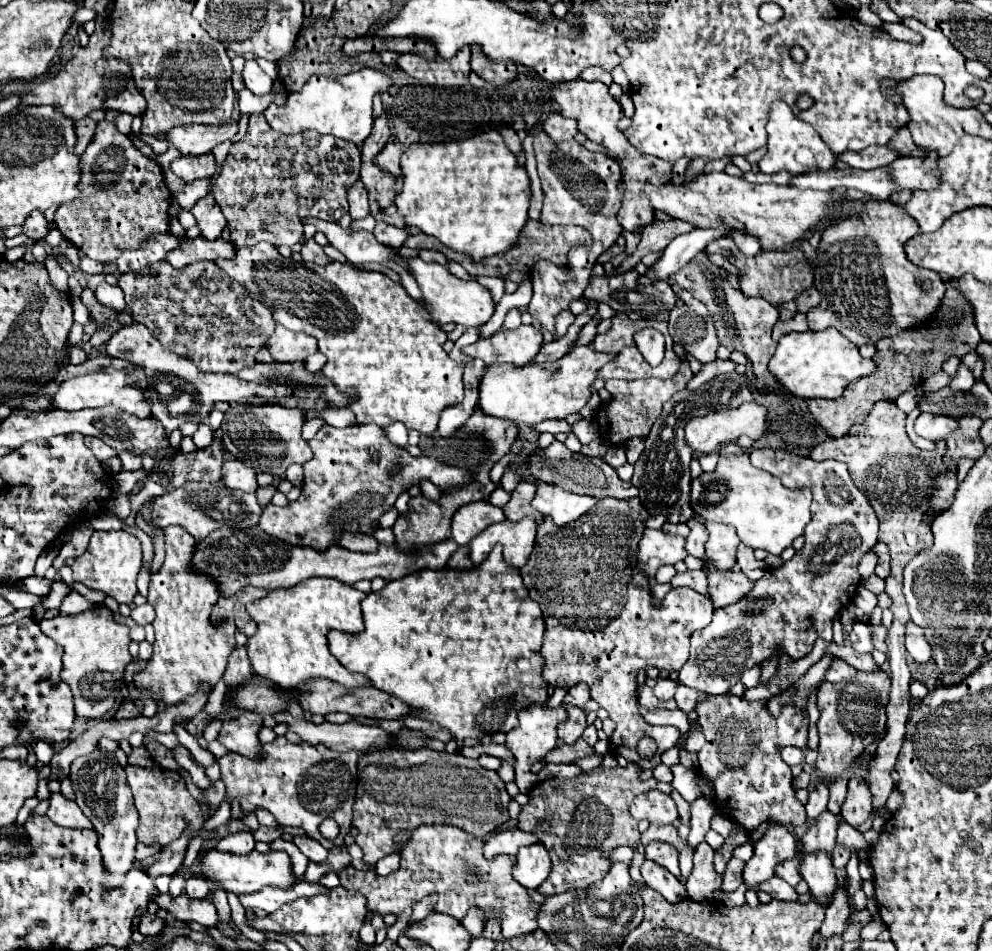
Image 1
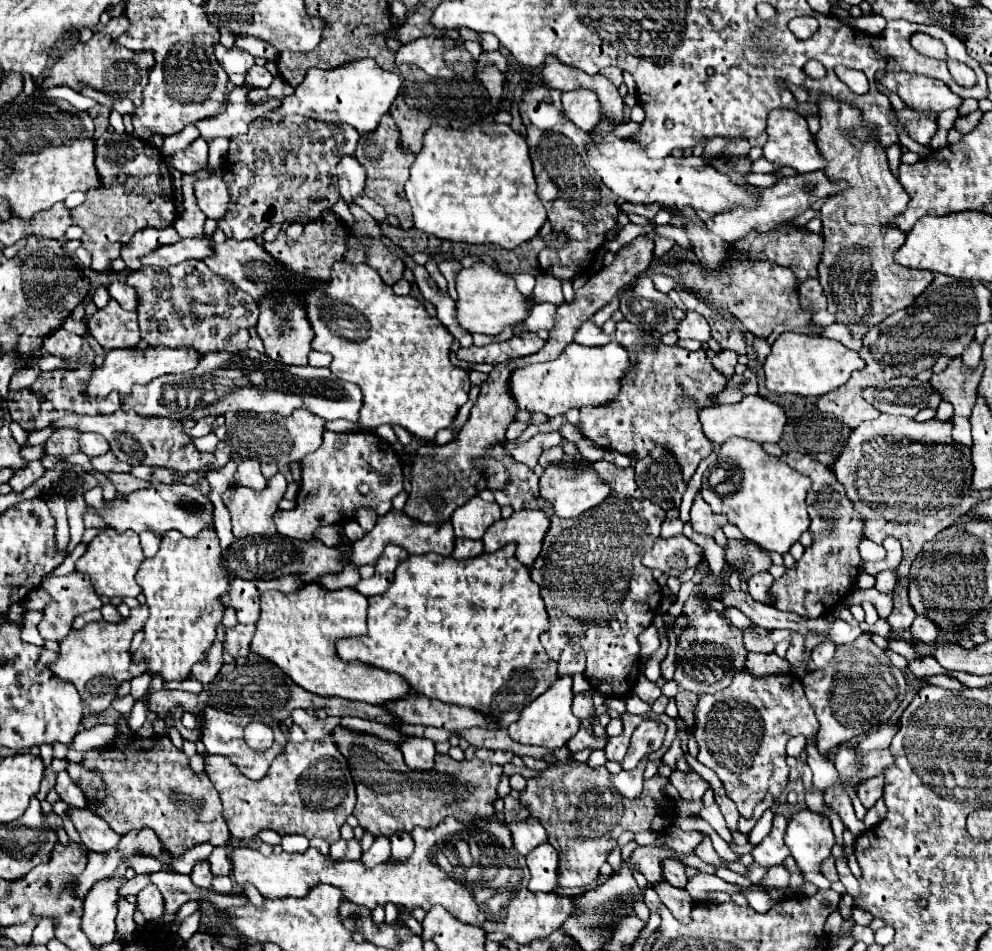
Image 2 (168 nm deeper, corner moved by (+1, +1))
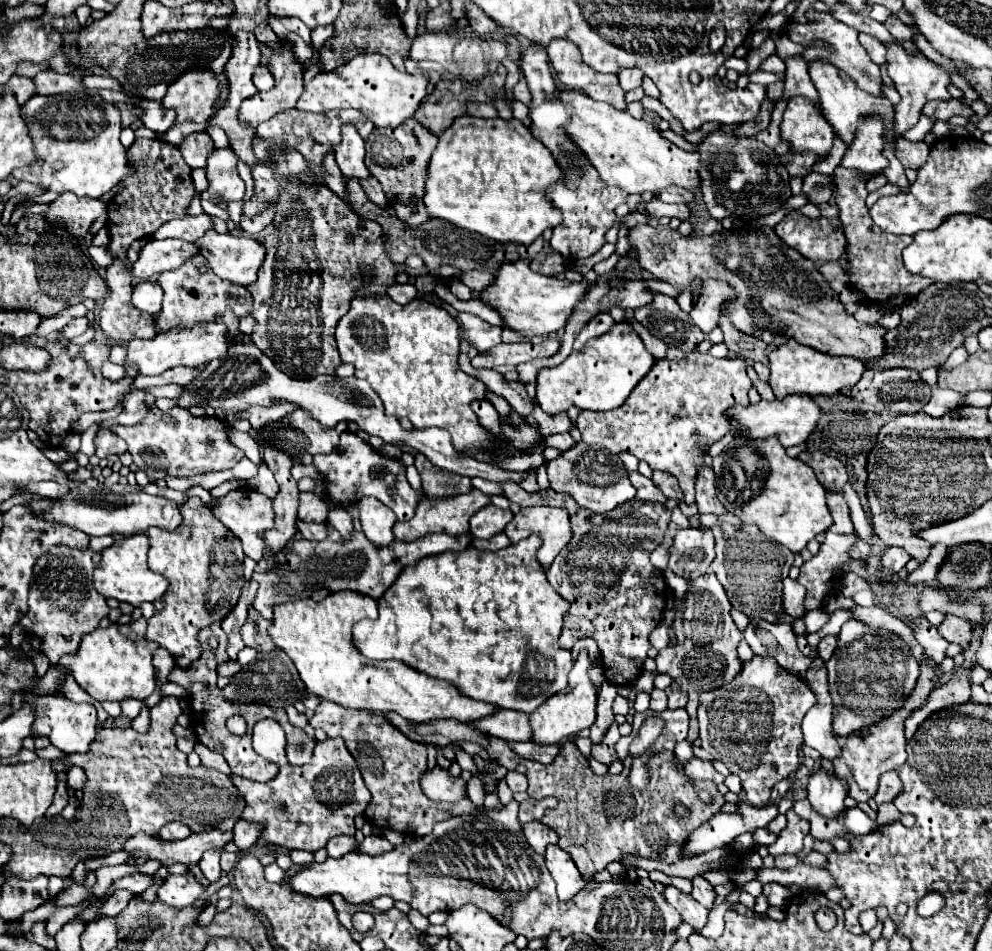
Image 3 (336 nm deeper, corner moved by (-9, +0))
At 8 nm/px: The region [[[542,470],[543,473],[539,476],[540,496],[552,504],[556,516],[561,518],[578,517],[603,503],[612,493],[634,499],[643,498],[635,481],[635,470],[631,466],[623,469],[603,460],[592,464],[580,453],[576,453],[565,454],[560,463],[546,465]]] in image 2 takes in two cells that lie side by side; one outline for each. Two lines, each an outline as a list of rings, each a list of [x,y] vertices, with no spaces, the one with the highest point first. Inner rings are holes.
[[[580,453],[565,454],[560,463],[546,465],[539,476],[539,493],[552,504],[555,514],[561,518],[573,518],[603,503],[612,494],[608,484],[596,474],[593,464],[584,459]]]
[[[600,460],[593,463],[596,474],[608,484],[612,493],[621,494],[628,498],[643,498],[642,492],[635,481],[635,470],[633,467],[617,467],[612,463]]]

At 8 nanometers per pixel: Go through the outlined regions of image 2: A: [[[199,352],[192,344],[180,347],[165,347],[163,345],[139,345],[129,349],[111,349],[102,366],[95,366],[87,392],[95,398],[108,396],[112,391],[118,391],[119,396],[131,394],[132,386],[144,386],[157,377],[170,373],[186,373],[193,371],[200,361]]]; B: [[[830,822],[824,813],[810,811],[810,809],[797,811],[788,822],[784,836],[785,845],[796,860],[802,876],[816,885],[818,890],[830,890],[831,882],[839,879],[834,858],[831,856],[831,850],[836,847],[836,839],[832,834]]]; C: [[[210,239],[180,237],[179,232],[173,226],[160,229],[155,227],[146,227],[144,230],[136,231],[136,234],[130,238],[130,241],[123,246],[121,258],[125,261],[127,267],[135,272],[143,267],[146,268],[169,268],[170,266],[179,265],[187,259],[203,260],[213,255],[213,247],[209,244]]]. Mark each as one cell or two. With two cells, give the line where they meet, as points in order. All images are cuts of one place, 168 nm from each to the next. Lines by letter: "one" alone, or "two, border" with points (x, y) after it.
A: one
B: two, border (831, 856), (819, 866), (819, 871), (830, 882)
C: two, border (181, 238), (173, 243), (158, 246), (150, 252), (143, 254), (138, 259), (141, 267)

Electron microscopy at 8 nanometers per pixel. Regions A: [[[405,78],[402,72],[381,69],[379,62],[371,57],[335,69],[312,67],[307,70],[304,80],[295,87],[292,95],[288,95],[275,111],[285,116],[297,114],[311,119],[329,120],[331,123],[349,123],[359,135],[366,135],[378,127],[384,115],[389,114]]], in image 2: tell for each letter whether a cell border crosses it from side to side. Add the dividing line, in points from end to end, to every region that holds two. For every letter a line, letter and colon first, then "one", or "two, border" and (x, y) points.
A: one

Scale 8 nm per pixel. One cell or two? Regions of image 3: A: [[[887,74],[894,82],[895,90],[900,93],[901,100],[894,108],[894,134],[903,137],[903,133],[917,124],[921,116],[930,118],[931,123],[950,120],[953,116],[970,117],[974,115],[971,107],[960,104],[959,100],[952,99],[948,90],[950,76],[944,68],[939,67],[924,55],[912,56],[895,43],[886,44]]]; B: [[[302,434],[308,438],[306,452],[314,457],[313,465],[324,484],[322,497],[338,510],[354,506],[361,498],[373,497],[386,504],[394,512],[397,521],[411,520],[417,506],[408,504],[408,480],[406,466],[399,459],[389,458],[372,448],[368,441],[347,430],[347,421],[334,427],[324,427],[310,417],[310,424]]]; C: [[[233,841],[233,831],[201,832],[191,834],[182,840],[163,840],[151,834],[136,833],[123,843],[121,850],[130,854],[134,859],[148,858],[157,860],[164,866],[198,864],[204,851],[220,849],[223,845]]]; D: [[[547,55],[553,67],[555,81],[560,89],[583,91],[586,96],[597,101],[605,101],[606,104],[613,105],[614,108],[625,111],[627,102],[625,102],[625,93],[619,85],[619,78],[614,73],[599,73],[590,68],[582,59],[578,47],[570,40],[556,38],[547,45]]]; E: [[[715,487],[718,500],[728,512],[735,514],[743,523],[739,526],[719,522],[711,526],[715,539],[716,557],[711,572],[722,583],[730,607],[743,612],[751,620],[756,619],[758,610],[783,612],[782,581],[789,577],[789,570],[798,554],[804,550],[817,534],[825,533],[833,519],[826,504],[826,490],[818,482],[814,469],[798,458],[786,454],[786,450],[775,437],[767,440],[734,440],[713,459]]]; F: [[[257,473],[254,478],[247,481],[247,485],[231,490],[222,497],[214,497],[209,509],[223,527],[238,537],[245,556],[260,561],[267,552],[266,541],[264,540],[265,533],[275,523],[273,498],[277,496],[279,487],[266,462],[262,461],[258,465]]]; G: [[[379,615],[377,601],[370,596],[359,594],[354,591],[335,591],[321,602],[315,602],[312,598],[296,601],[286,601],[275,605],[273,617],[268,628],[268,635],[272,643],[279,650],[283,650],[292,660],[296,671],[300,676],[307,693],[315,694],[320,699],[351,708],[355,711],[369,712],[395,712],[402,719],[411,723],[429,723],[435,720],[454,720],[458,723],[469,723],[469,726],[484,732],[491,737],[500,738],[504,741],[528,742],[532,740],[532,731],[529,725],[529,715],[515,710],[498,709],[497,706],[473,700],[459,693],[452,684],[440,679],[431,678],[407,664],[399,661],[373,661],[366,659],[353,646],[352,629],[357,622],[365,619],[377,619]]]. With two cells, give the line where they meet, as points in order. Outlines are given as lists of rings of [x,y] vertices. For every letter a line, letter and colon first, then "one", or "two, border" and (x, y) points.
A: two, border (951, 99), (930, 99), (921, 108), (921, 114)
B: two, border (347, 430), (338, 437), (338, 443), (331, 451), (316, 453), (313, 456)
C: one
D: two, border (618, 85), (591, 83), (583, 91)
E: two, border (742, 523), (754, 524), (763, 535), (787, 547), (794, 555)
F: two, border (246, 486), (259, 491), (272, 499)
G: two, border (498, 709), (483, 717), (469, 723)

